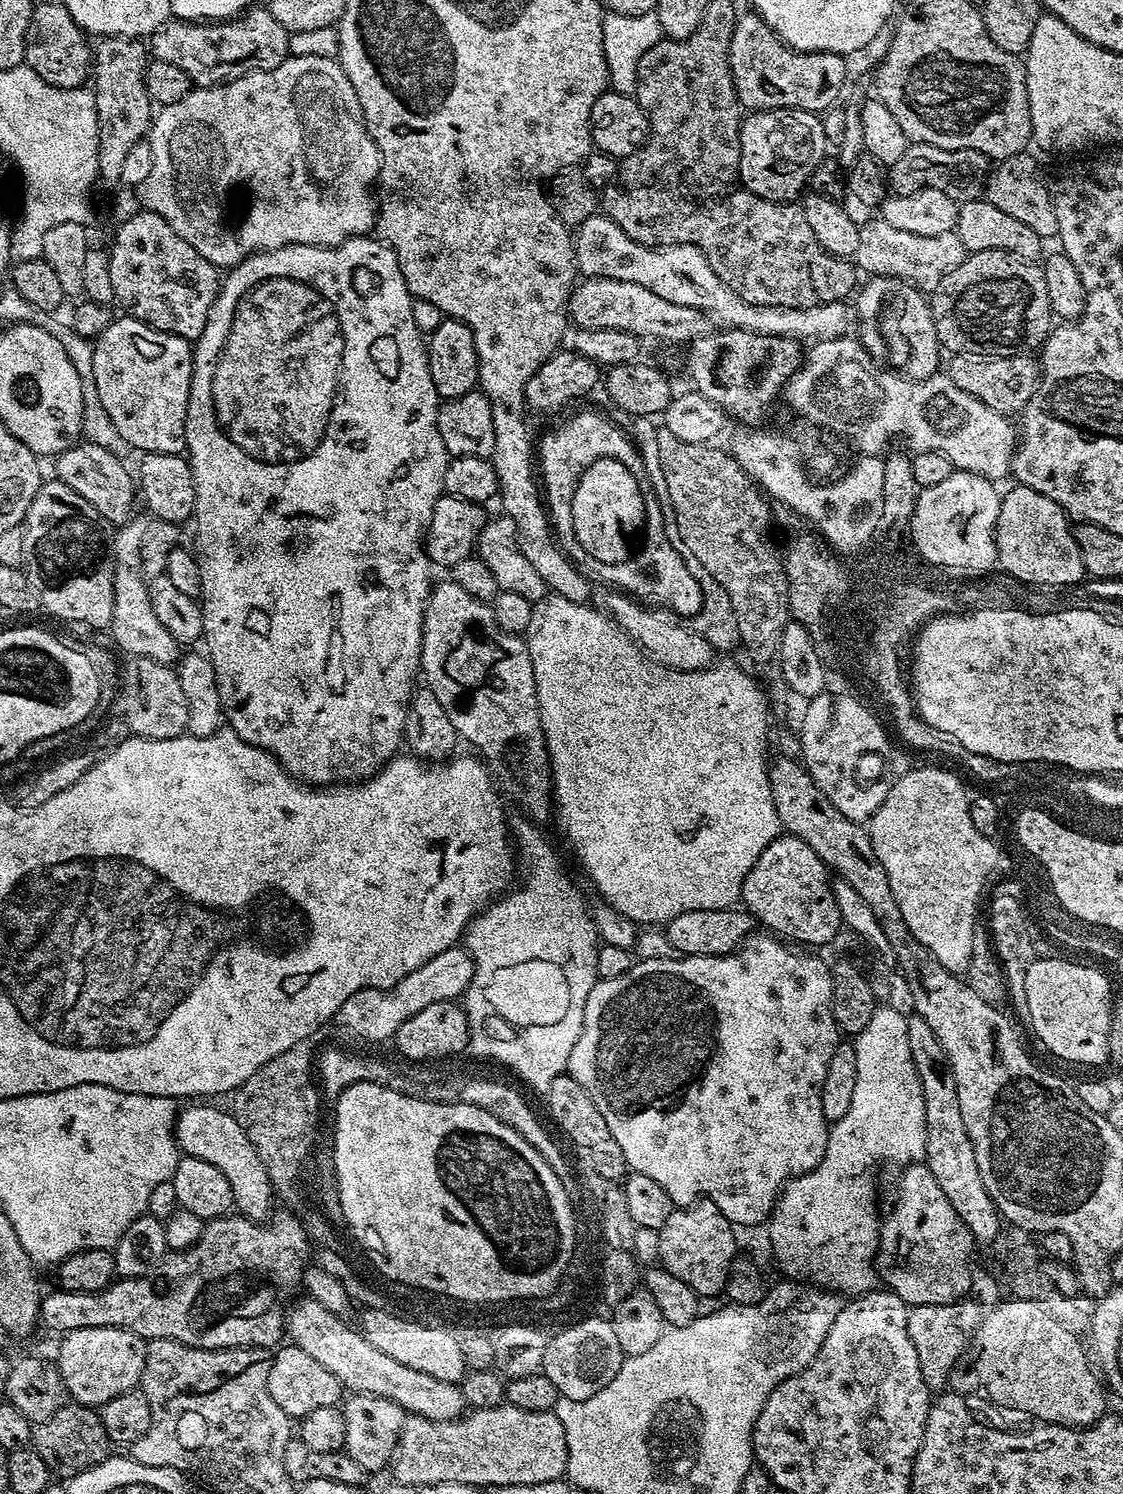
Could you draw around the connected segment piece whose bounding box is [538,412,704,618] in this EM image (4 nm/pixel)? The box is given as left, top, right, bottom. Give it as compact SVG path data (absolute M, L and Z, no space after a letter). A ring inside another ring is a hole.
M580 412L577 416L570 417L565 424L558 425L553 432L546 433L538 440L538 476L542 481L542 499L555 539L564 555L571 559L589 581L612 584L608 586L641 601L651 602L661 609L671 610L680 618L698 615L704 604L704 592L694 574L686 570L686 562L678 554L678 550L674 550L666 534L654 486L650 486L650 478L646 478L646 466L642 466L642 458L625 429L623 432L614 421L607 420L600 412ZM599 460L617 460L622 462L622 466L626 466L626 470L630 470L630 474L640 472L638 490L642 490L644 503L642 539L639 541L638 551L617 564L603 564L595 560L574 534L572 496L576 493L582 474Z

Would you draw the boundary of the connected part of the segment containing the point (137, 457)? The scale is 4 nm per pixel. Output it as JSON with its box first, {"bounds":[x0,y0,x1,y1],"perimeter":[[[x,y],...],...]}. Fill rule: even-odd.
{"bounds":[38,314,146,478],"perimeter":[[[44,314],[39,317],[38,323],[41,328],[45,328],[54,338],[58,338],[58,342],[66,350],[74,370],[78,370],[78,378],[82,382],[81,437],[87,443],[94,446],[102,446],[102,450],[110,450],[110,454],[114,454],[114,458],[118,458],[118,462],[122,462],[122,466],[126,466],[129,474],[134,478],[139,477],[142,470],[142,458],[146,453],[134,446],[130,446],[130,442],[126,442],[126,438],[122,438],[122,434],[118,434],[118,426],[114,426],[114,421],[110,419],[110,414],[106,414],[106,406],[102,406],[102,398],[98,398],[98,386],[94,382],[93,341],[89,337],[78,334],[78,330],[74,330],[67,319],[59,320],[58,317],[59,315],[56,314]]]}

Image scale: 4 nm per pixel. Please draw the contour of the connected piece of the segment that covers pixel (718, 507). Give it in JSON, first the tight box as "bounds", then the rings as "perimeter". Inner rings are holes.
{"bounds":[656,427,790,664],"perimeter":[[[663,427],[656,437],[678,530],[682,530],[686,546],[690,546],[690,554],[726,590],[743,651],[748,651],[754,663],[764,664],[777,655],[782,630],[790,623],[782,548],[768,533],[772,528],[769,501],[725,449],[723,452],[708,444],[682,442]]]}

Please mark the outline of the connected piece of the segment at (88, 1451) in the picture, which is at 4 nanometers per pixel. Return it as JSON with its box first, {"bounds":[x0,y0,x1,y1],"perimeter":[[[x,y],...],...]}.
{"bounds":[32,1402,110,1478],"perimeter":[[[66,1402],[46,1422],[35,1425],[32,1430],[33,1450],[46,1462],[46,1466],[57,1477],[71,1478],[82,1474],[87,1468],[93,1468],[108,1459],[110,1445],[106,1430],[102,1427],[99,1411],[95,1407]]]}

